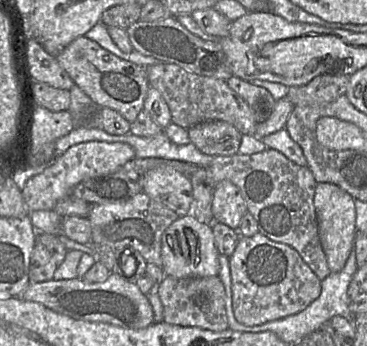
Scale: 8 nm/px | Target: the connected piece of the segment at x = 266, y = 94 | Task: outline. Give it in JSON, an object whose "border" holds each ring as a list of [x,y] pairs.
{"border":[[[236,76],[227,79],[226,83],[249,105],[257,123],[262,123],[270,117],[274,110],[276,99],[267,89],[251,84]]]}

